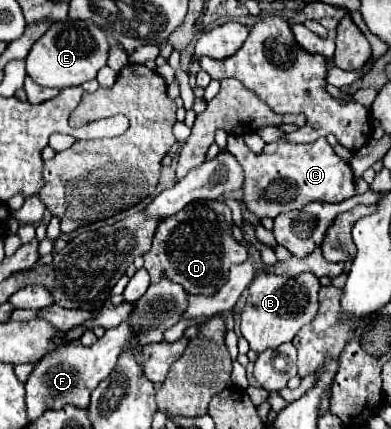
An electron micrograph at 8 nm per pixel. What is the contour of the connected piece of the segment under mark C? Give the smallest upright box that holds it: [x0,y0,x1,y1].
[228,136,354,218]

